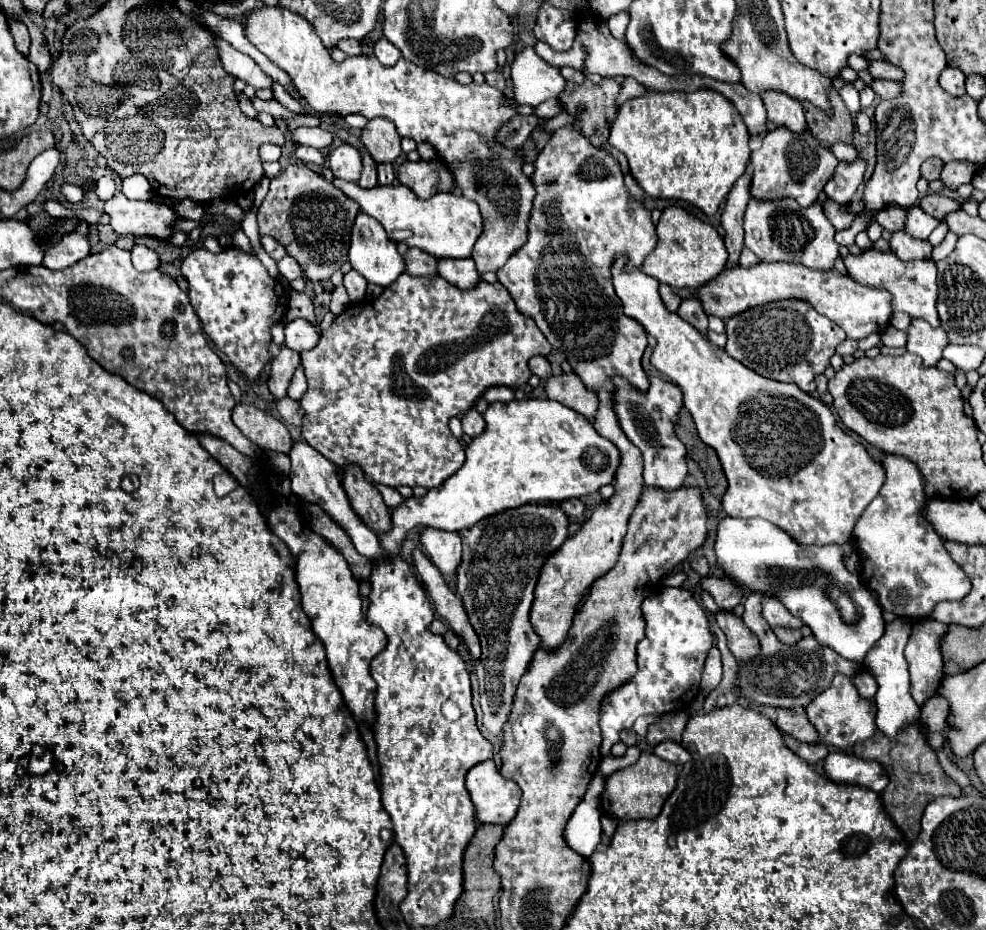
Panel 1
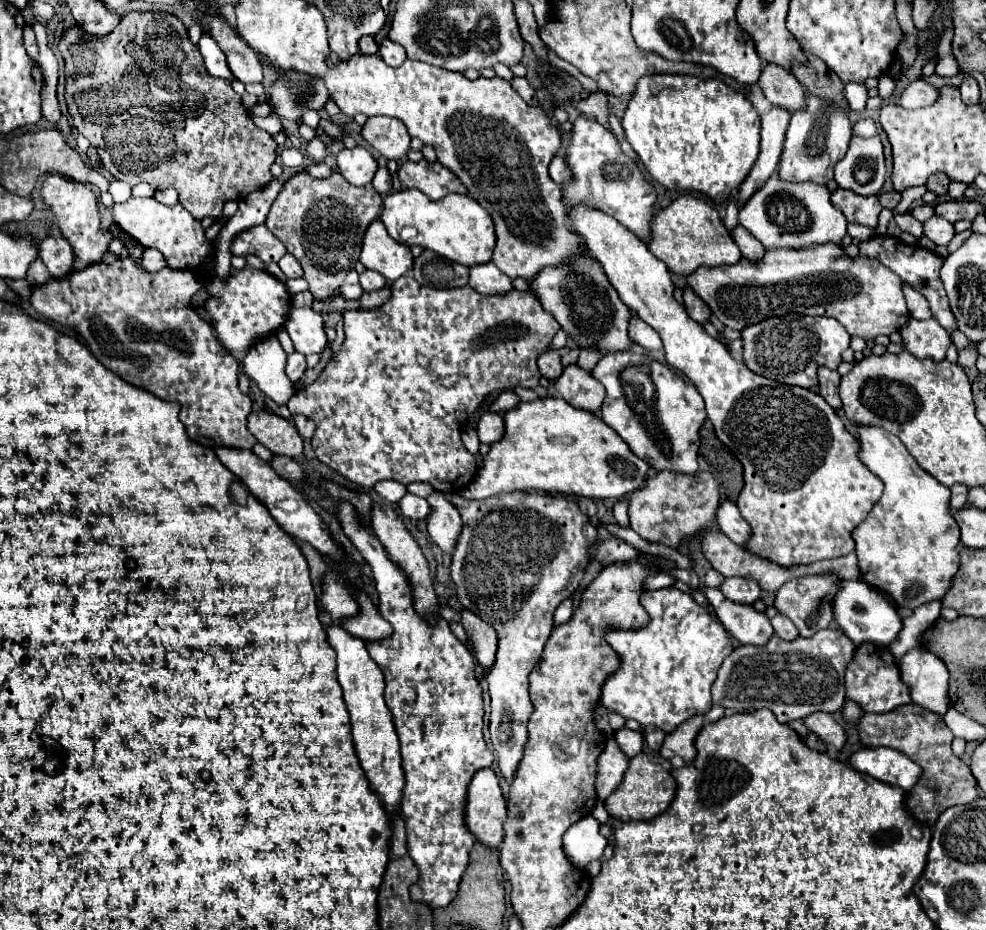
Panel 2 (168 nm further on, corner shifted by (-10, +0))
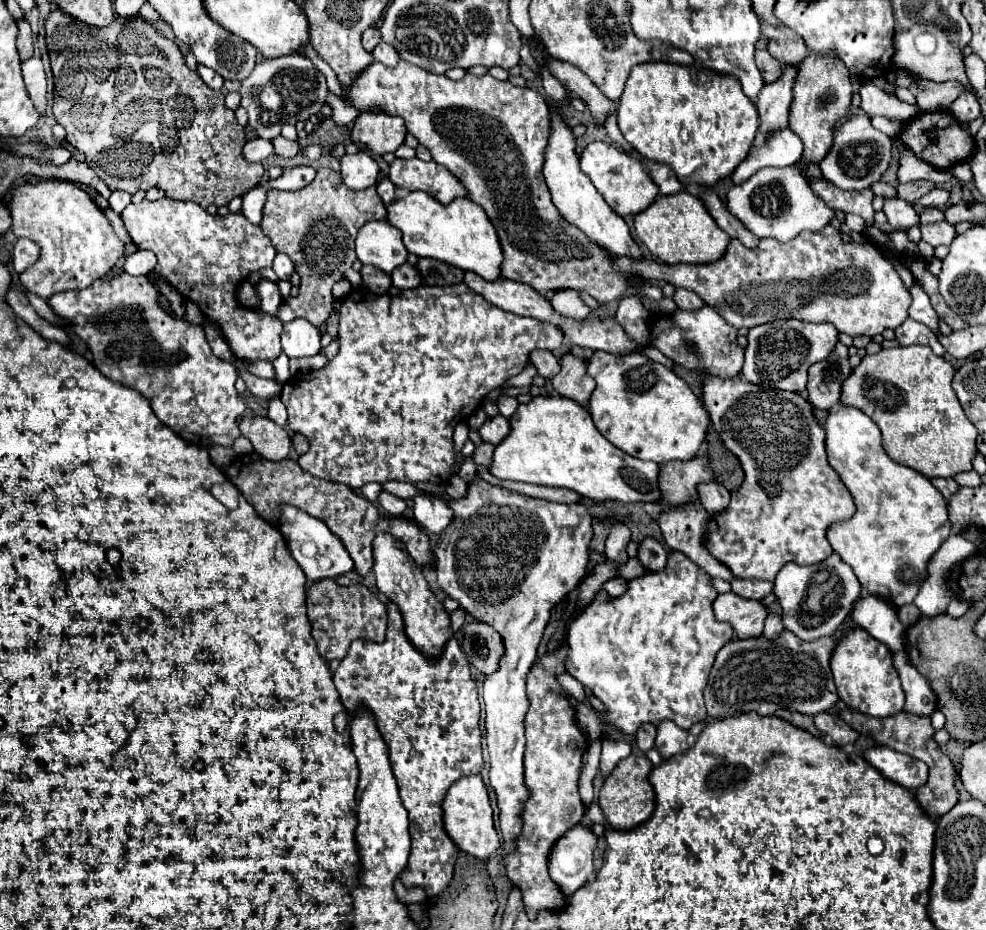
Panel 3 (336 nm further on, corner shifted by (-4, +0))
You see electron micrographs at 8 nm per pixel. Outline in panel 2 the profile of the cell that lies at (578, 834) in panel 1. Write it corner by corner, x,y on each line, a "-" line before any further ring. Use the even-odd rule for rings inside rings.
592,813
582,817
576,825
572,825
572,829
564,833
564,853
580,869
584,869
590,861
600,859
606,845
608,841
600,833
600,823

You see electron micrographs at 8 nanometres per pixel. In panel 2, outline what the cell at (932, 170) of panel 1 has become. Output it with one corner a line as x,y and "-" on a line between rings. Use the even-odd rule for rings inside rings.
934,173
934,175
928,179
926,187
928,187
930,191
934,191
936,195
946,195
946,191
948,191
948,183
950,183
948,175
944,175
944,173

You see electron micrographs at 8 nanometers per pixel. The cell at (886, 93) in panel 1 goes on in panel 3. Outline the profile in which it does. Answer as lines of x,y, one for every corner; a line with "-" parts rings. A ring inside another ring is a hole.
922,81
918,83
918,105
924,113
938,111
942,107
950,107
960,93
964,93
966,87
958,81
946,81
946,83
934,83
934,81

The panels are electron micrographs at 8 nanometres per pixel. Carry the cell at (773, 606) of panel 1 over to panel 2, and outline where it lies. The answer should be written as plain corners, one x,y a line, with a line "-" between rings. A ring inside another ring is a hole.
832,573
826,575
810,575
810,577
800,577
800,579
792,579
788,581
778,593
776,593
776,609
786,615
788,619
792,619
792,623
798,627
802,637
812,637
814,633
818,633
820,629
830,627
832,619
832,607
828,605
828,601
834,597
836,593
836,583
838,577

